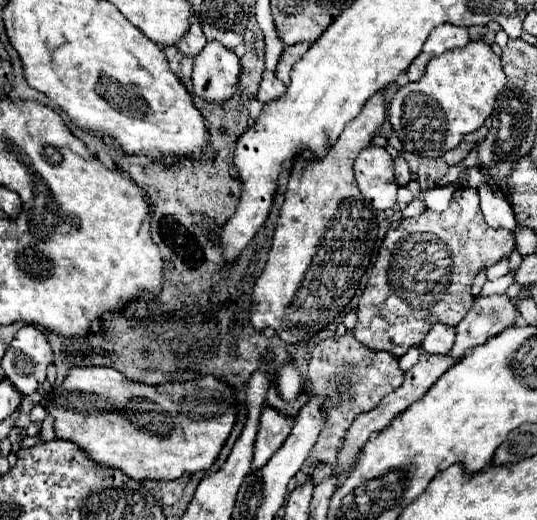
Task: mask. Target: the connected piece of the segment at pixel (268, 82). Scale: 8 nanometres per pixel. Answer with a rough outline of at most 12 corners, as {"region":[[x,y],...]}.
{"region":[[264,70],[256,100],[266,104],[280,98],[286,86],[274,72]]}

